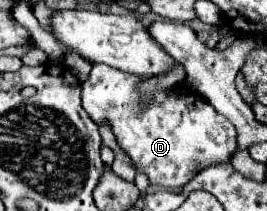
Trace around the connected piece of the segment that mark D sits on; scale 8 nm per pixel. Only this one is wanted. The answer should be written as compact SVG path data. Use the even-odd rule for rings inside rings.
M94 63L88 79L82 83L82 107L92 121L110 127L118 145L148 175L150 185L184 187L198 167L204 169L220 161L230 161L236 149L234 125L188 87L154 91L150 99L144 99L140 85L148 79Z

